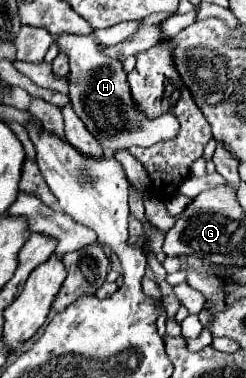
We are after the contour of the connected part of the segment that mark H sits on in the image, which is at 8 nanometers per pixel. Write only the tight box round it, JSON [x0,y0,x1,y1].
[56,33,180,153]

